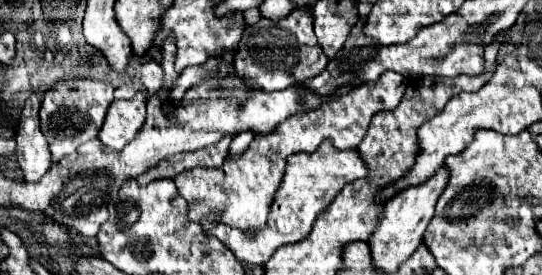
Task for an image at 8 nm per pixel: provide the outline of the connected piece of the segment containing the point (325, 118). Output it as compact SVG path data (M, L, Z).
M384 71L378 83L366 83L348 91L346 95L326 99L324 111L310 109L290 119L282 121L272 133L256 135L246 149L246 153L238 157L228 157L220 167L214 169L188 169L174 177L178 193L188 203L188 217L192 221L200 221L208 213L222 213L222 223L238 229L264 227L270 211L270 203L274 199L278 185L282 181L286 157L296 151L316 151L324 139L330 139L338 149L356 149L366 135L370 119L378 111L392 111L398 107L406 89L406 79L394 71Z

